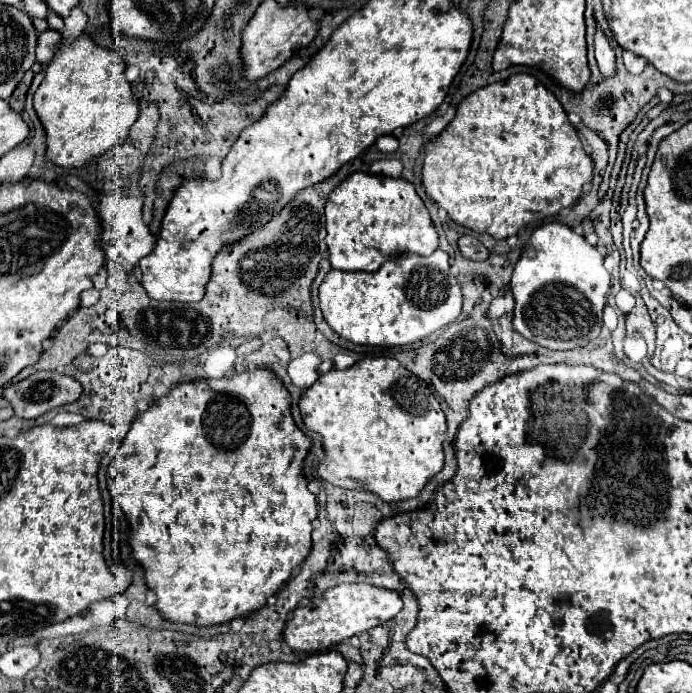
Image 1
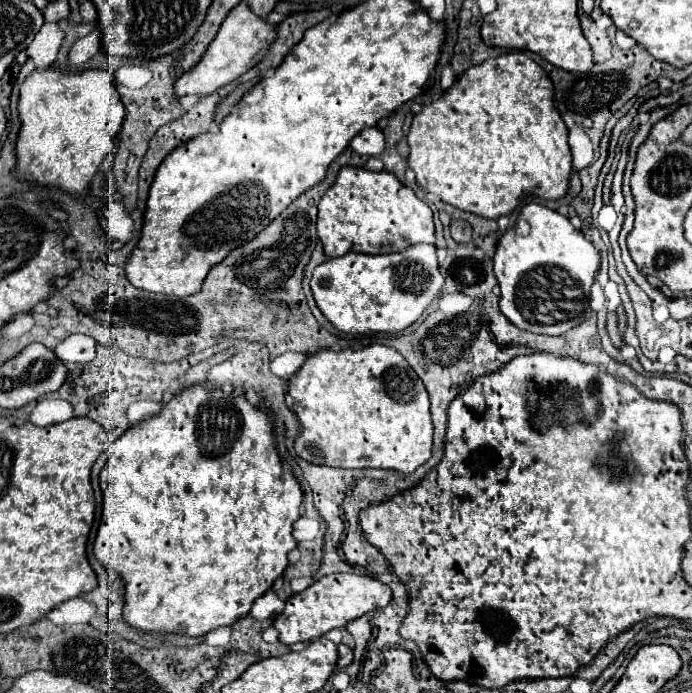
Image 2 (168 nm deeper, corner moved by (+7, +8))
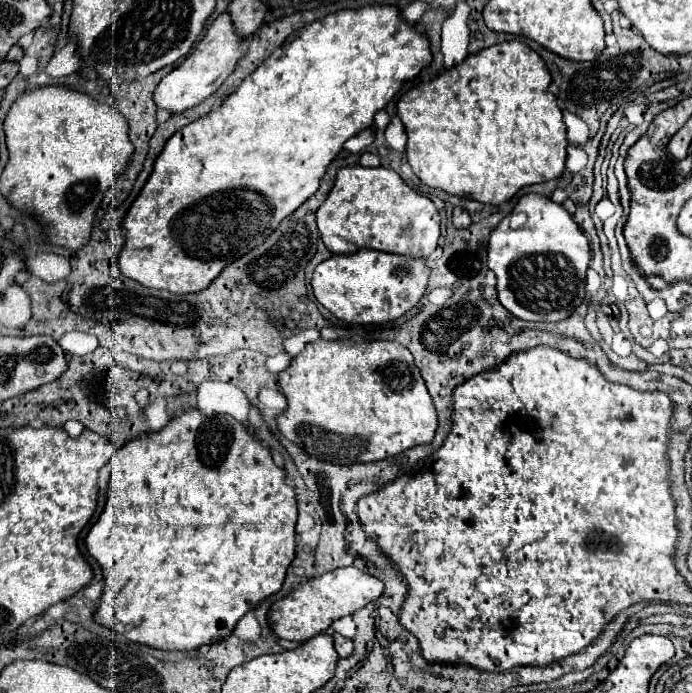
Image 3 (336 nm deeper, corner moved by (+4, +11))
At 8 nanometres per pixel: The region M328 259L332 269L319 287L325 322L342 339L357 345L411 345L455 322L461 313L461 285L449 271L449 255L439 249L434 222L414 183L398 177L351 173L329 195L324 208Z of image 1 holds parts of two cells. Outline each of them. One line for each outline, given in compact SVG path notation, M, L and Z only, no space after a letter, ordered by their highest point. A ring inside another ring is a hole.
M369 172L351 173L329 195L324 208L328 259L331 267L340 271L375 272L381 265L405 252L428 256L437 250L439 240L434 222L426 209L424 201L419 197L414 183L398 177L372 175Z
M437 248L431 255L405 252L388 259L375 272L331 269L319 287L325 322L342 339L357 345L411 345L455 322L461 313L461 285L449 271L449 255Z

